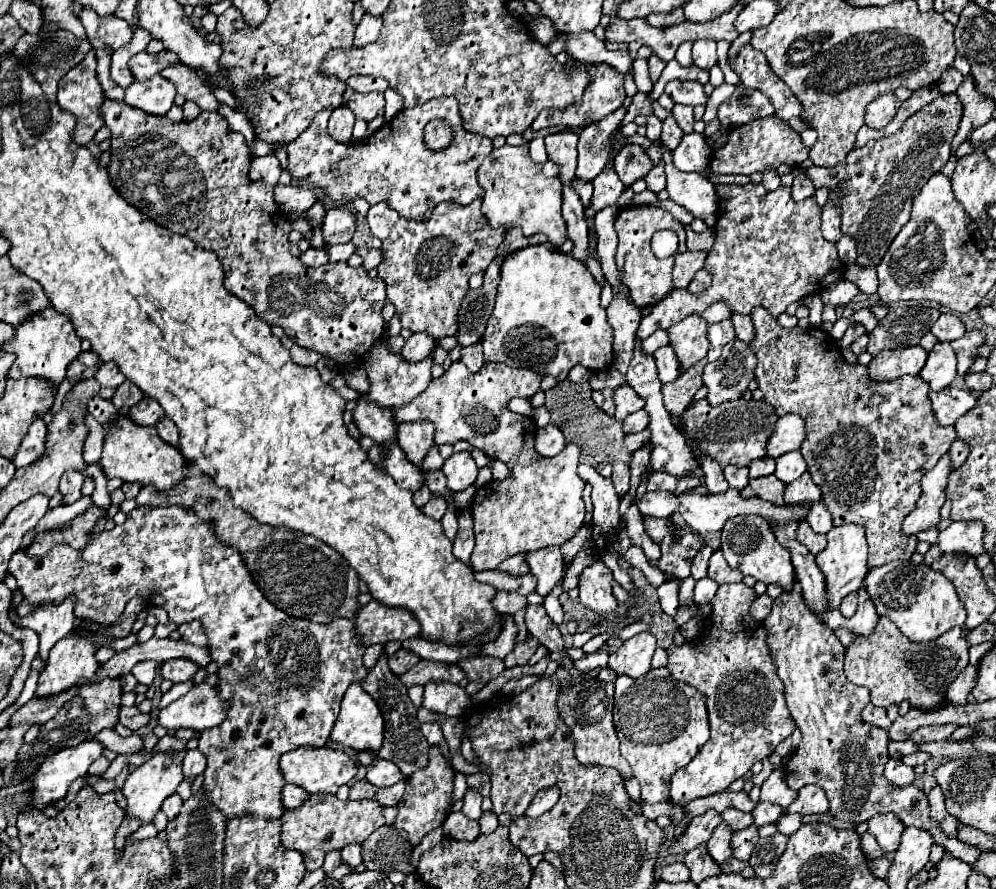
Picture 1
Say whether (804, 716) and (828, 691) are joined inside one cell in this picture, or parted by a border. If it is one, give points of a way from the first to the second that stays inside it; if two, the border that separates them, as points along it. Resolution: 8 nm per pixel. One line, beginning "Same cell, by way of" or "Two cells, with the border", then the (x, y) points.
Same cell, by way of (803, 705)

